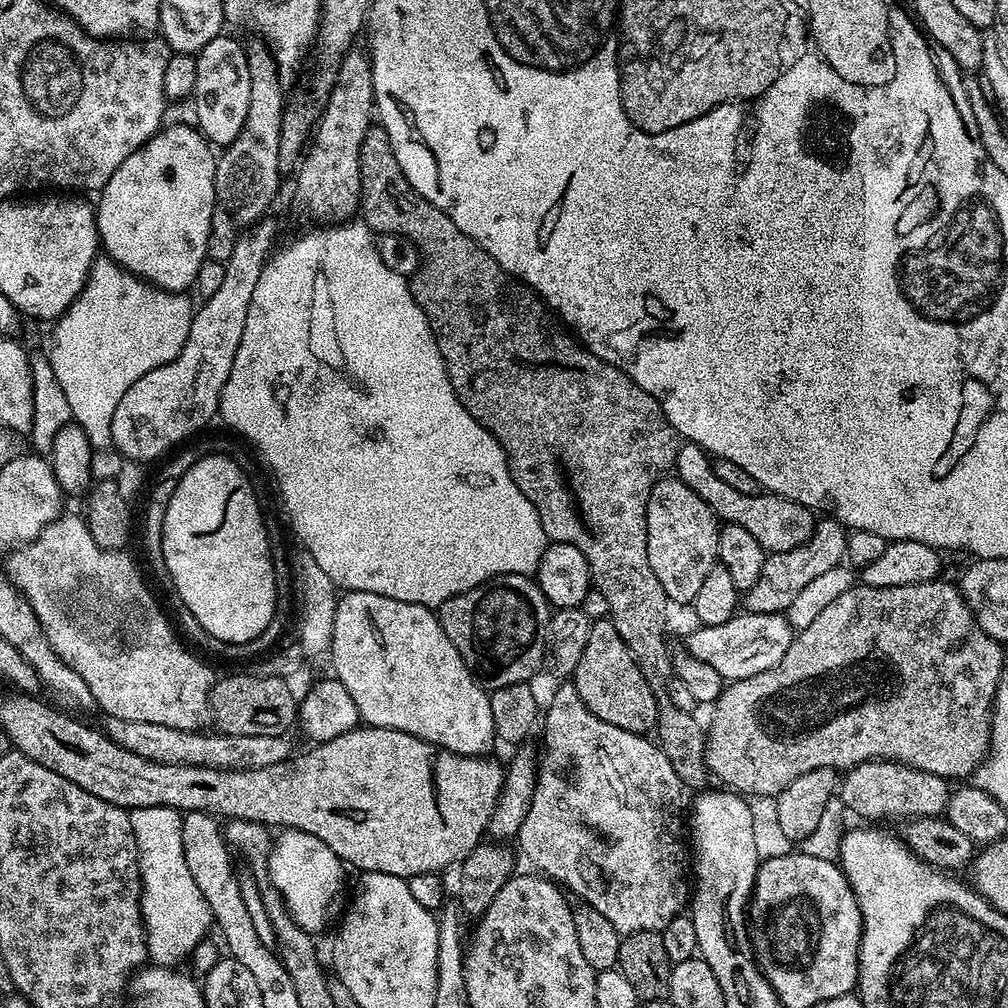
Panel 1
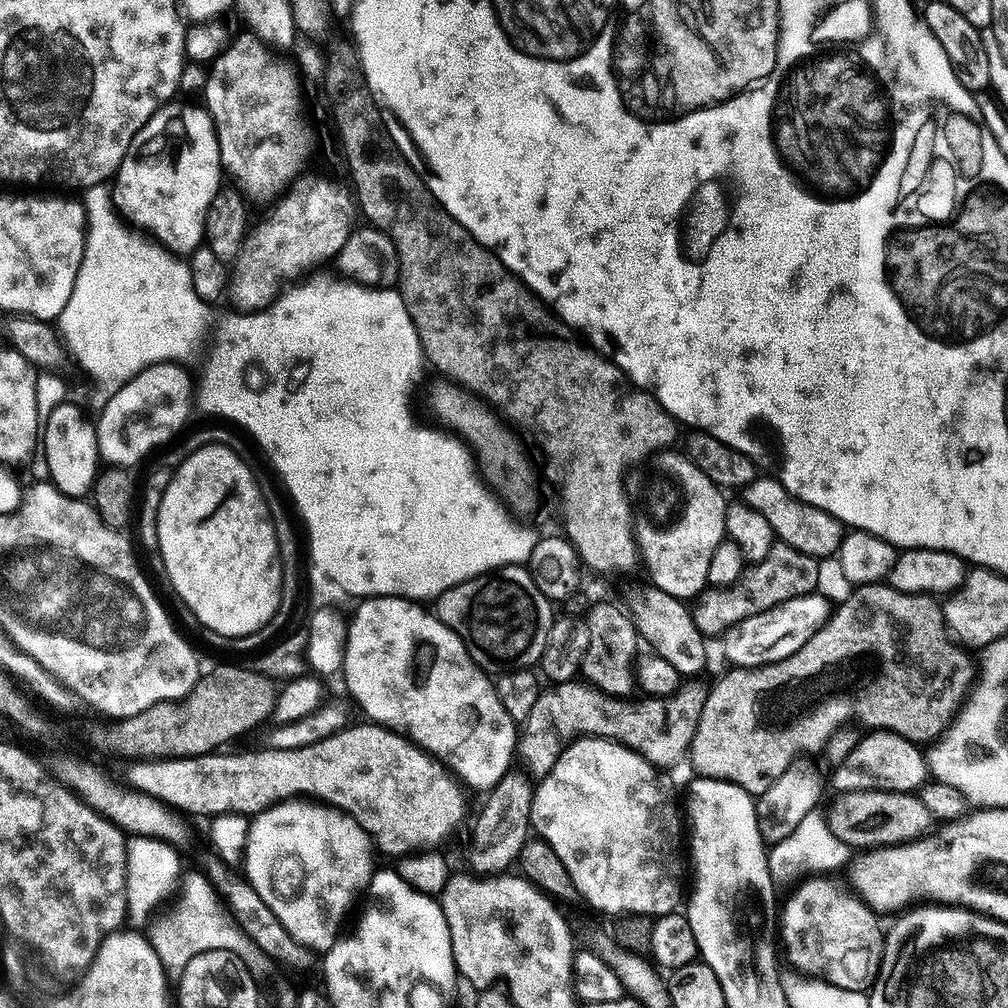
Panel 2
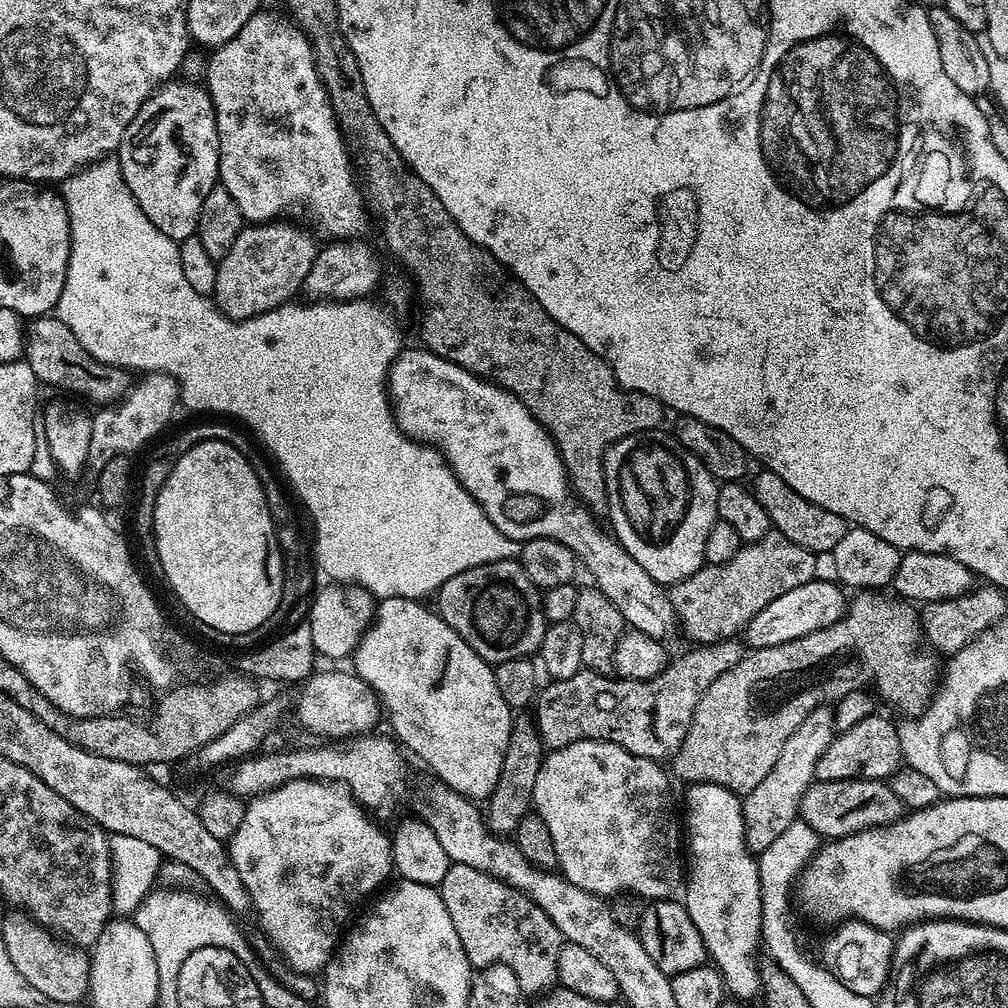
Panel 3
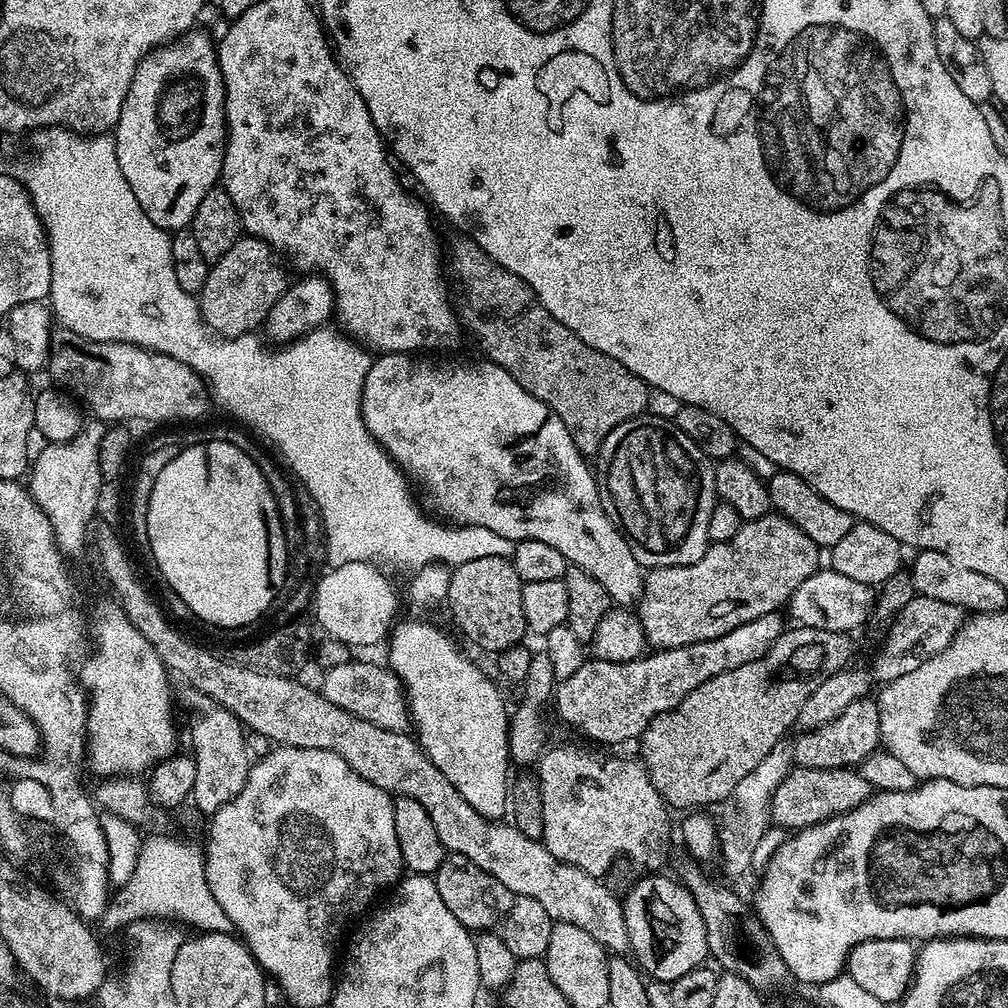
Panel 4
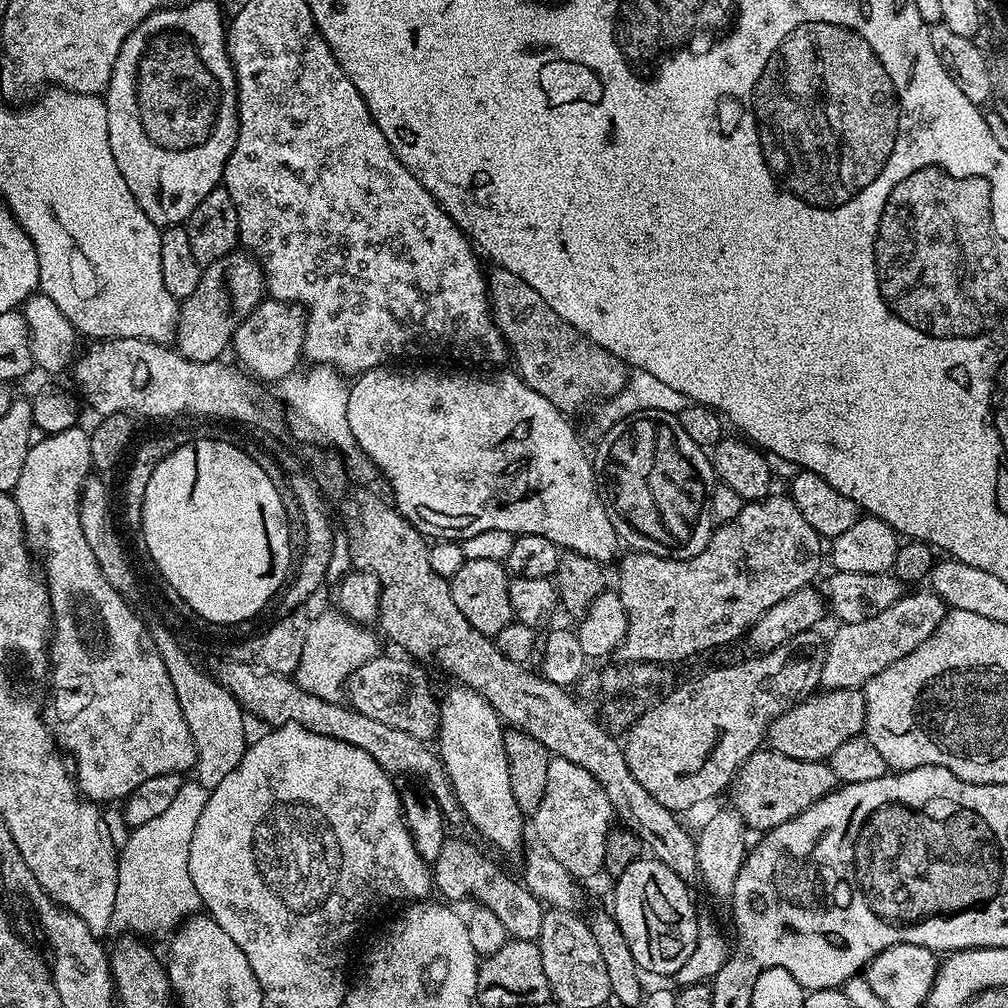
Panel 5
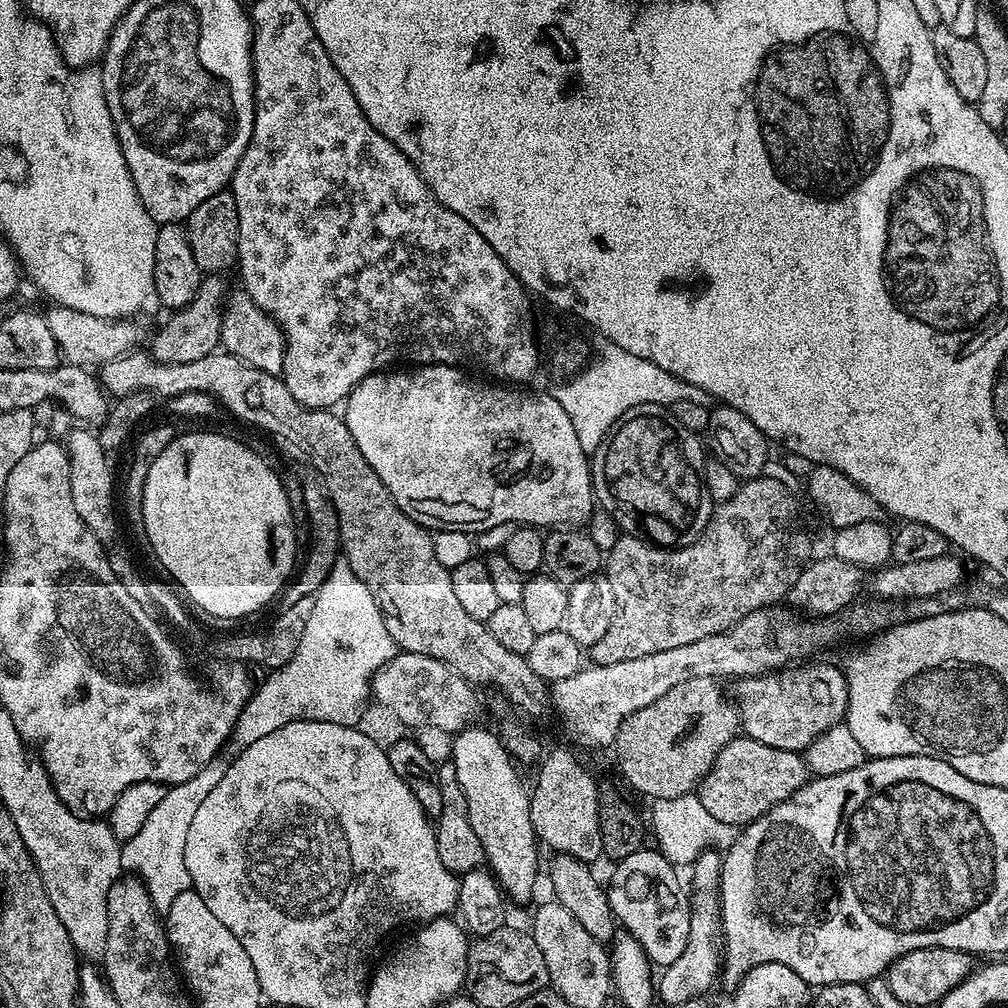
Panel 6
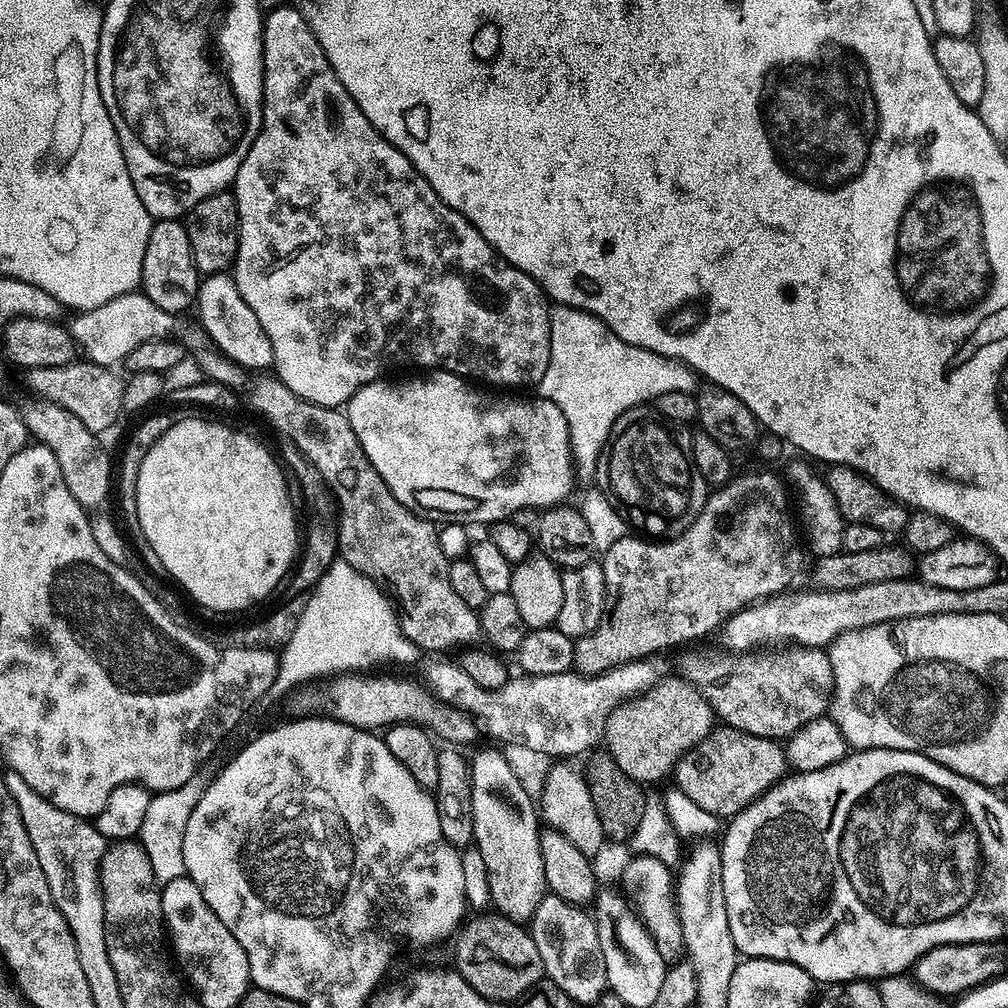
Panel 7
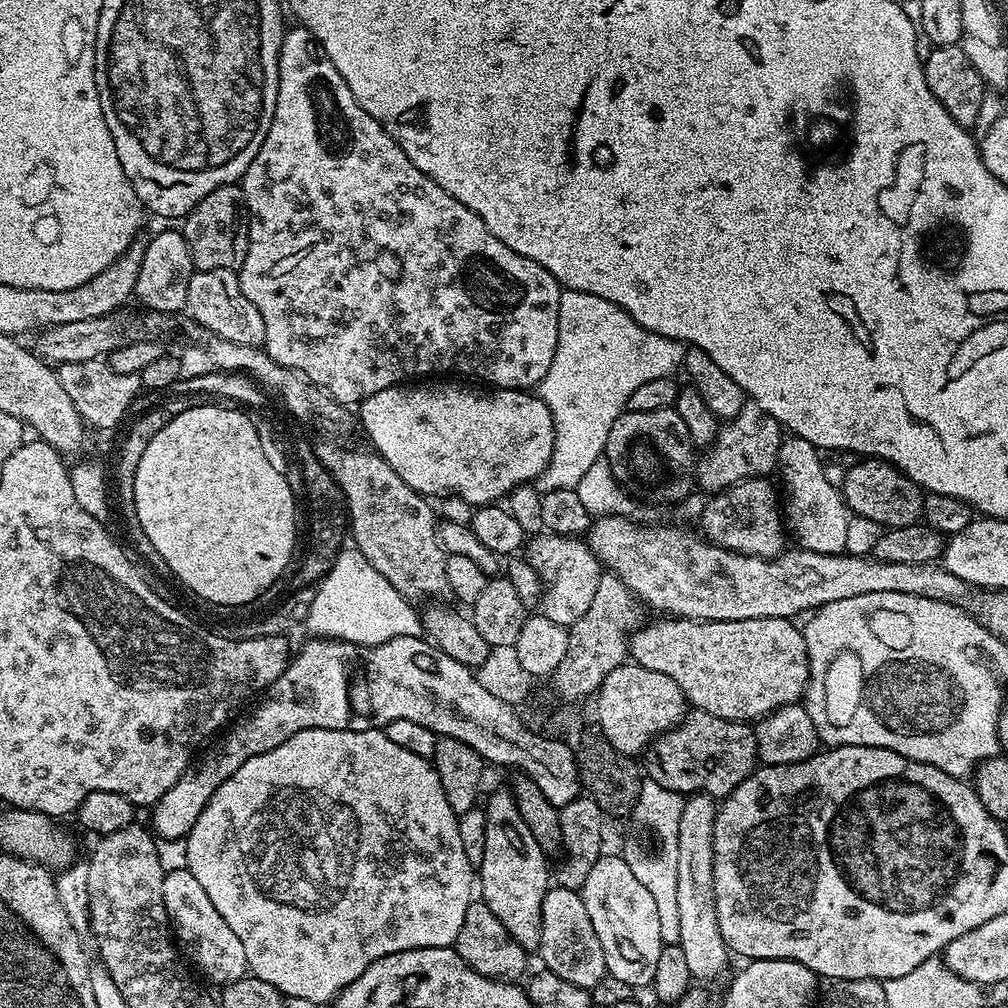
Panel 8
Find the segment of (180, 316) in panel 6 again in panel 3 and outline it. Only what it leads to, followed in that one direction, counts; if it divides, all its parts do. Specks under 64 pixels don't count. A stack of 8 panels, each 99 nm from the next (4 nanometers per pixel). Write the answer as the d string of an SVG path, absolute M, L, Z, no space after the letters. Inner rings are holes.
M249 223L238 234L234 246L218 261L214 304L230 319L245 320L279 308L303 289L306 274L314 266L317 237L296 224L282 223Z

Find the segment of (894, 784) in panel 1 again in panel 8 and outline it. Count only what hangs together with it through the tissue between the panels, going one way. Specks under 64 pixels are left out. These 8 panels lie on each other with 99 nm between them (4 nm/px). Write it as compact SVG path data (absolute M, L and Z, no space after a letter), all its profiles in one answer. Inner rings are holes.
M656 618L653 624L645 623L632 632L630 636L630 656L635 663L646 666L646 670L658 670L658 674L666 674L666 678L674 678L682 690L685 701L695 711L714 714L718 718L727 720L739 720L741 722L755 722L771 712L777 712L782 706L795 704L803 697L805 688L810 681L808 668L810 665L810 653L806 650L803 631L795 628L789 618L746 618L745 620L681 620L679 618Z

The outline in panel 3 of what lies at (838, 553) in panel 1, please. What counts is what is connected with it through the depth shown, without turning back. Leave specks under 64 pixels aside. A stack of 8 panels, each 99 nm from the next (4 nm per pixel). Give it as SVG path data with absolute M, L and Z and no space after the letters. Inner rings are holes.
M770 530L762 538L741 546L738 554L730 558L730 562L705 563L704 567L699 568L690 578L671 585L670 599L679 631L684 631L692 642L700 646L716 644L719 640L733 639L738 634L736 632L741 633L747 629L752 619L766 606L770 606L774 598L782 598L786 590L794 590L794 586L802 586L806 582L817 579L816 560L818 560L817 553L798 546L798 542L790 542L790 538L786 538L778 531Z

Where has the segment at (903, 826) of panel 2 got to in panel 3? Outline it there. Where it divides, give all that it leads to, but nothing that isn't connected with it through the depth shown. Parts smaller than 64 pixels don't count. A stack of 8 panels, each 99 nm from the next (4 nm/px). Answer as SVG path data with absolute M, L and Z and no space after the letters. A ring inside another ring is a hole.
M816 780L804 791L800 799L799 819L805 820L821 838L840 840L862 830L884 828L905 815L906 809L898 794L894 794L891 783L882 780Z

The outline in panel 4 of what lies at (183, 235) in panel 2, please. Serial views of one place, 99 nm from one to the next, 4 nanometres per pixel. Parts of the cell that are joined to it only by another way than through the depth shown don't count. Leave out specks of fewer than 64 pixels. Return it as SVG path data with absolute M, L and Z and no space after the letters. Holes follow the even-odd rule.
M189 30L173 39L165 42L159 48L153 48L151 53L140 61L136 67L134 78L130 82L130 90L124 99L122 114L118 118L114 129L116 142L116 153L118 154L118 166L122 166L122 174L126 182L130 182L130 190L134 190L134 198L138 198L138 206L159 228L165 230L184 230L191 225L194 218L194 210L198 210L198 202L206 198L206 194L212 188L217 187L220 180L220 167L224 161L224 146L226 143L226 121L224 119L224 79L220 73L220 62L218 59L218 48L208 36L203 36L197 30Z

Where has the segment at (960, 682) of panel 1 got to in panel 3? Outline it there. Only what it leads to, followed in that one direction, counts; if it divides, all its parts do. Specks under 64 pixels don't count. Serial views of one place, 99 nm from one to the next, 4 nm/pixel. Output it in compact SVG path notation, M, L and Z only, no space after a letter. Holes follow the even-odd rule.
M860 590L853 596L856 597L853 600L851 597L842 619L825 628L814 630L794 642L786 642L778 646L756 648L755 650L749 651L740 659L738 666L726 670L726 674L719 676L708 687L706 694L702 694L702 698L694 710L694 718L690 722L690 730L686 734L686 738L680 743L680 747L674 753L676 772L682 779L688 780L687 783L689 785L717 784L723 788L729 788L741 798L747 796L750 790L754 790L754 786L758 786L758 782L762 782L762 778L766 778L766 774L770 774L770 770L774 770L774 762L778 762L778 754L782 754L782 746L786 746L786 738L790 738L790 734L794 734L794 730L798 730L798 726L802 726L802 722L806 722L806 714L810 714L815 708L821 706L835 705L835 700L840 700L843 696L848 696L851 692L858 691L863 684L873 684L876 687L877 694L886 703L893 704L900 712L908 711L908 714L923 713L924 709L928 707L929 702L932 700L934 693L937 691L938 681L942 676L942 664L941 661L936 661L938 659L937 653L926 646L924 633L920 627L920 612L917 609L912 609L915 607L909 601L903 598L897 598L892 594L885 594L880 590Z

